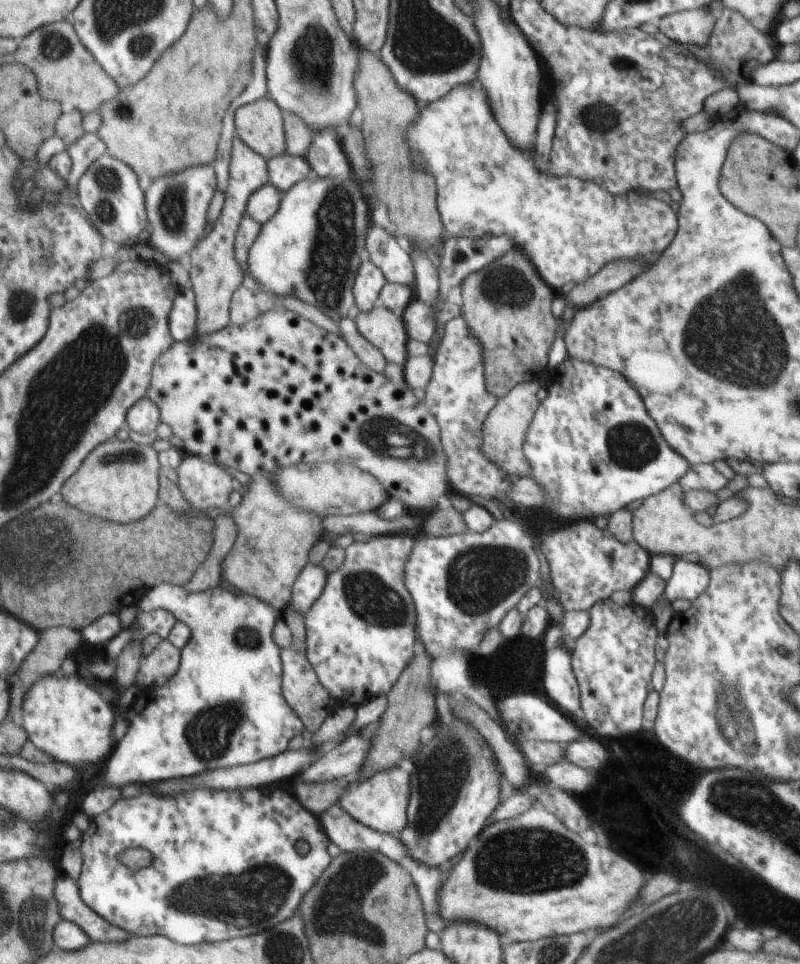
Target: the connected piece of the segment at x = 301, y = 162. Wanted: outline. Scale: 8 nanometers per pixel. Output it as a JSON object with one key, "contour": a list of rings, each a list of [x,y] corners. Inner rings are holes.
{"contour":[[[288,152],[270,159],[269,166],[271,167],[271,182],[282,192],[293,189],[297,182],[314,174],[313,166],[306,156],[296,156]]]}

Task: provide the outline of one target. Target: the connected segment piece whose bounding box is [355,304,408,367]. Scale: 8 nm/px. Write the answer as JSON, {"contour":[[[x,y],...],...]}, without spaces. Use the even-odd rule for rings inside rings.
{"contour":[[[383,304],[372,307],[369,311],[360,311],[355,321],[364,338],[368,339],[378,350],[383,351],[388,363],[399,364],[401,367],[406,362],[406,328],[404,322],[398,318],[395,311],[386,308]]]}

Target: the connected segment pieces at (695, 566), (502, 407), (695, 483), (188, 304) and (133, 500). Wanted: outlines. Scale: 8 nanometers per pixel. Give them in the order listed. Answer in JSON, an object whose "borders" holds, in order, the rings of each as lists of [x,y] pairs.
{"borders":[[[[677,558],[673,566],[670,580],[667,582],[665,598],[674,602],[676,598],[693,601],[703,593],[709,583],[709,571],[700,563]]],[[[540,380],[520,382],[504,398],[498,399],[498,404],[491,410],[483,425],[483,453],[494,463],[507,470],[508,474],[517,474],[518,478],[531,474],[531,464],[523,453],[523,444],[530,423],[539,407],[536,392],[540,390]]],[[[710,463],[692,465],[690,472],[679,481],[684,492],[689,490],[717,493],[725,489],[729,480]]],[[[185,288],[181,291],[180,296],[176,298],[174,310],[170,312],[170,332],[175,342],[191,339],[197,334],[199,308],[197,303],[197,294],[194,288]]],[[[116,438],[92,452],[74,478],[68,480],[68,486],[64,486],[64,496],[84,512],[117,523],[133,524],[152,514],[161,504],[160,472],[165,469],[156,448],[140,445],[131,438],[127,441]]]]}

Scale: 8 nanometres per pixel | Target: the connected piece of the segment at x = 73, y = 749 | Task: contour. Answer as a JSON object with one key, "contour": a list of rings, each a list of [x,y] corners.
{"contour":[[[61,671],[58,675],[44,677],[31,688],[23,708],[24,725],[30,740],[52,758],[77,767],[106,762],[116,748],[114,724],[117,712],[108,698],[79,671],[68,676]]]}

